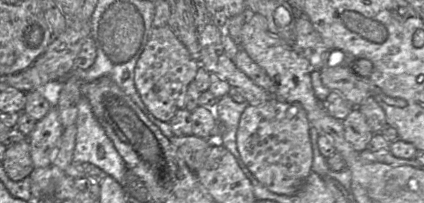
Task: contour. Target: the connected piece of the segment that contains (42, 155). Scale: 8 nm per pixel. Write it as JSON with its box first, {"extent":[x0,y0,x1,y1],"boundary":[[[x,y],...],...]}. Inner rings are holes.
{"extent":[27,107,64,168],"boundary":[[[54,107],[42,119],[36,121],[27,138],[34,168],[51,165],[64,128]]]}

